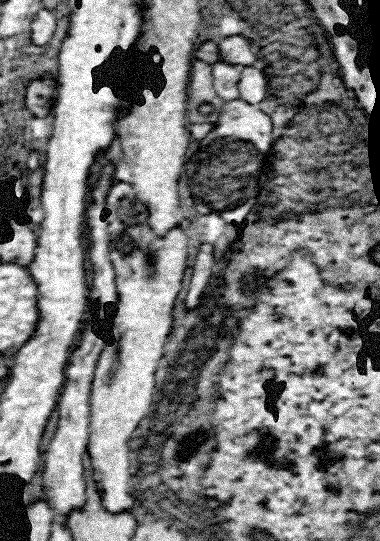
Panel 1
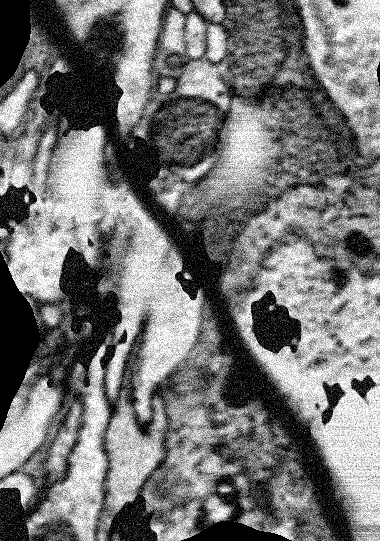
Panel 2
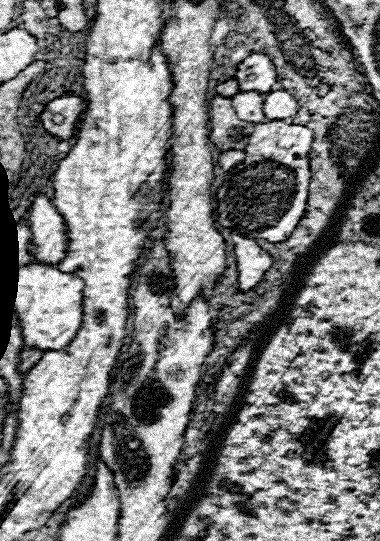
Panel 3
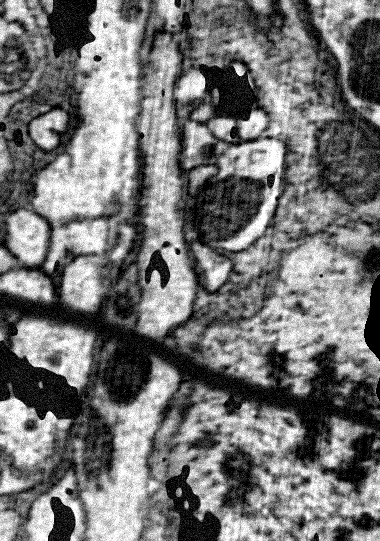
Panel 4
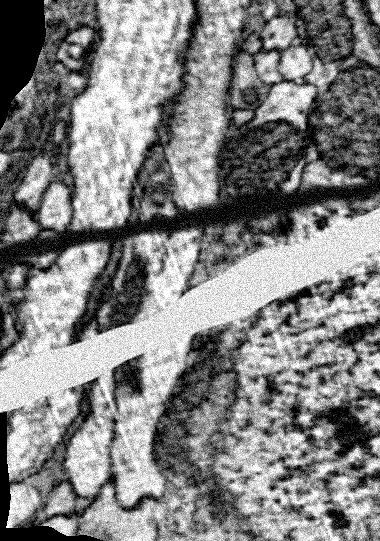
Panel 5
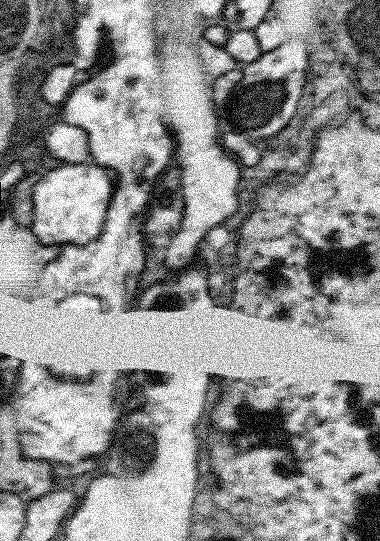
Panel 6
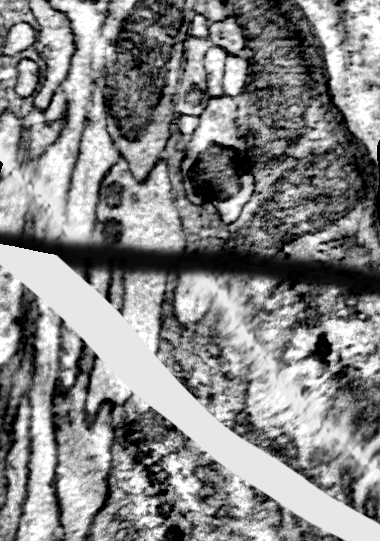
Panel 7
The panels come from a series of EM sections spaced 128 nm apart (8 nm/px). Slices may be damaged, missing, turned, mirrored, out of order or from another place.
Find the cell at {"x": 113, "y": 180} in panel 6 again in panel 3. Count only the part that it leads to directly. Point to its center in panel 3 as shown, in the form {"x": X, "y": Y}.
{"x": 49, "y": 303}

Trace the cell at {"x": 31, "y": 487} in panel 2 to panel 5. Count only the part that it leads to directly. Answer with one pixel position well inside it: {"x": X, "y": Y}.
{"x": 19, "y": 502}

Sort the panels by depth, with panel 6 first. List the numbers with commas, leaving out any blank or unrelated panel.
6, 4, 3, 5, 1, 2, 7

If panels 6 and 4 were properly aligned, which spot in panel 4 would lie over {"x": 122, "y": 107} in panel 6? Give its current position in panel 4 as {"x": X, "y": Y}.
{"x": 98, "y": 205}

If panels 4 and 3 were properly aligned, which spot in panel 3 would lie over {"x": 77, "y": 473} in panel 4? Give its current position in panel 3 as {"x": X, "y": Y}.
{"x": 115, "y": 509}

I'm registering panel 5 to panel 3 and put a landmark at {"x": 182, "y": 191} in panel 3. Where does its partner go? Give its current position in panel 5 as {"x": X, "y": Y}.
{"x": 197, "y": 152}

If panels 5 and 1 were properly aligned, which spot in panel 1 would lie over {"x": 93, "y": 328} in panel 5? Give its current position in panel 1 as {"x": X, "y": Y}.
{"x": 81, "y": 396}

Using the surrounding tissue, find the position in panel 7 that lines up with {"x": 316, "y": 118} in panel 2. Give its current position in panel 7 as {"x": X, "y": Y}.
{"x": 350, "y": 149}

